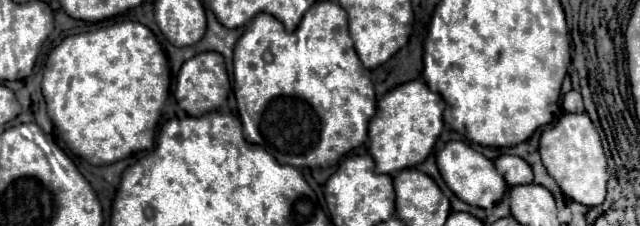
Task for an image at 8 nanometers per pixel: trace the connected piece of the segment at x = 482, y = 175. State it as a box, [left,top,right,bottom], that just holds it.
[436,142,506,208]

